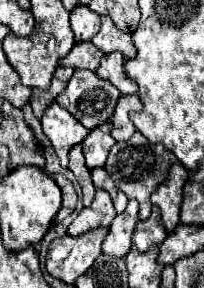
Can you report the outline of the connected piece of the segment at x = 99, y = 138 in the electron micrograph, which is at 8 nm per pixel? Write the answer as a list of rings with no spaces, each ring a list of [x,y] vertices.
[[[103,123],[99,127],[95,127],[85,139],[83,139],[83,153],[85,153],[85,161],[89,169],[95,167],[103,167],[105,159],[111,151],[111,147],[115,145],[115,139],[111,137],[111,123]]]

